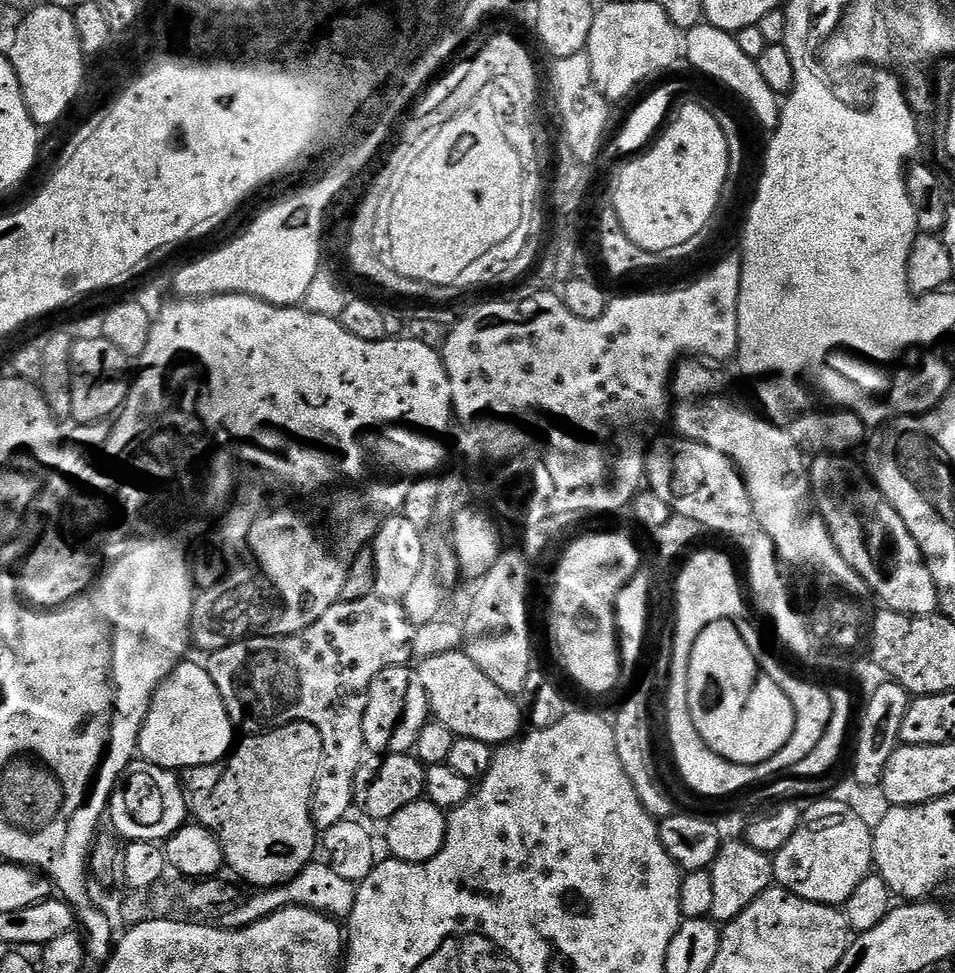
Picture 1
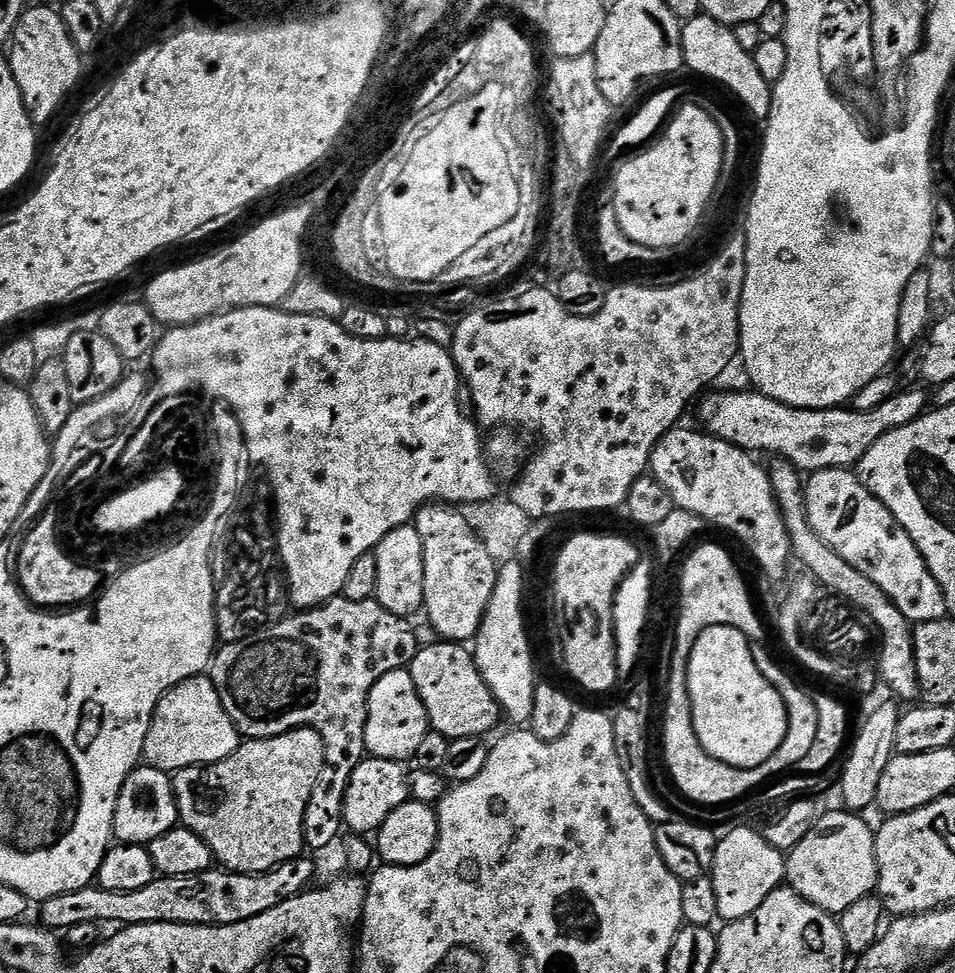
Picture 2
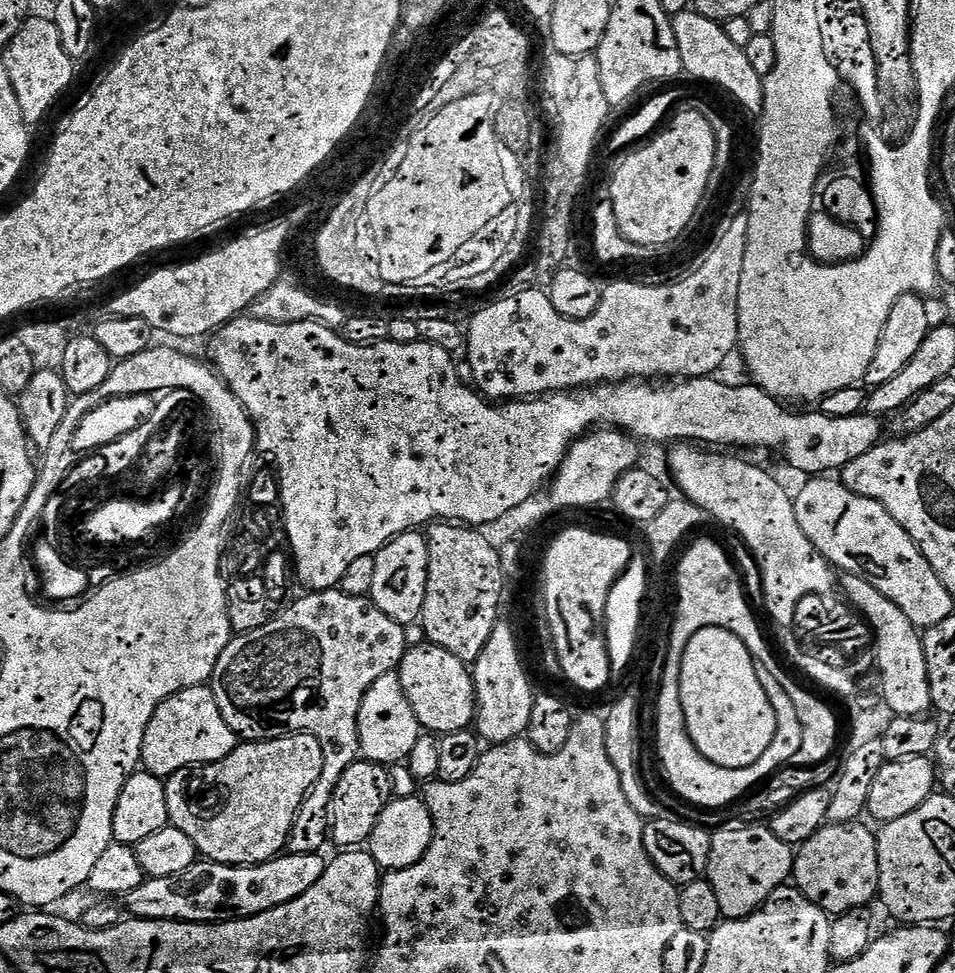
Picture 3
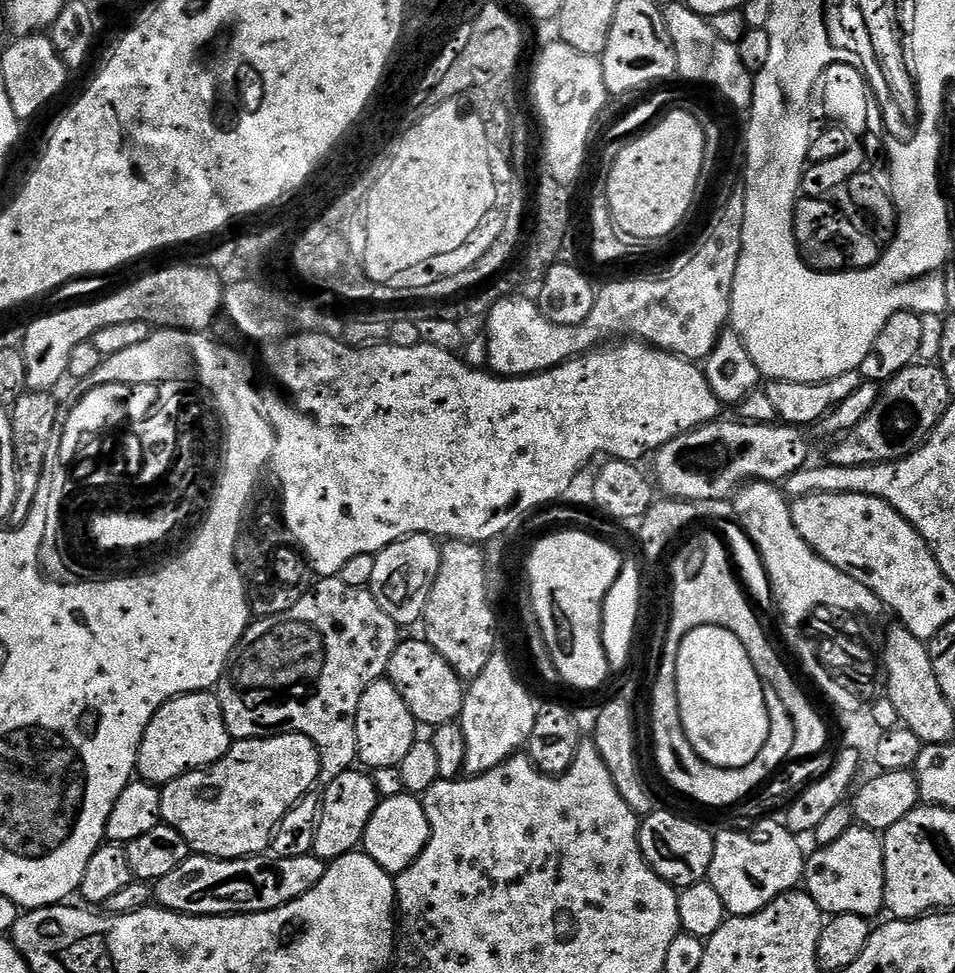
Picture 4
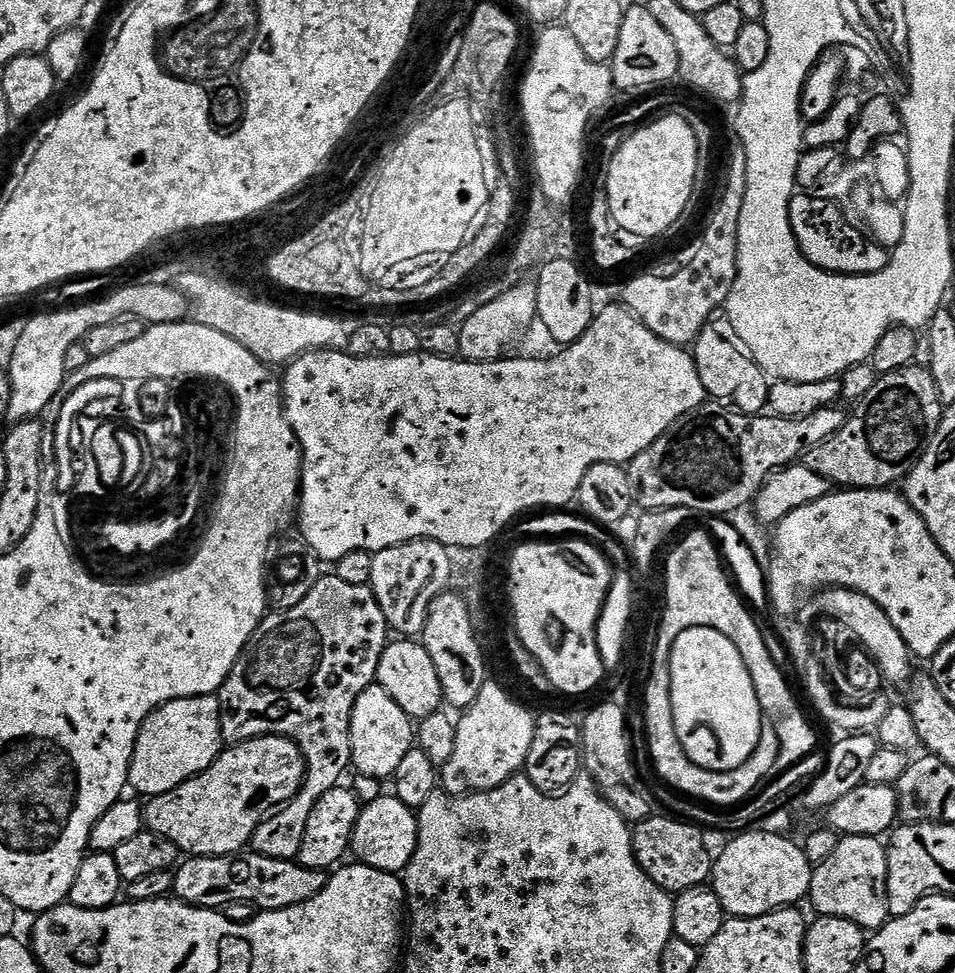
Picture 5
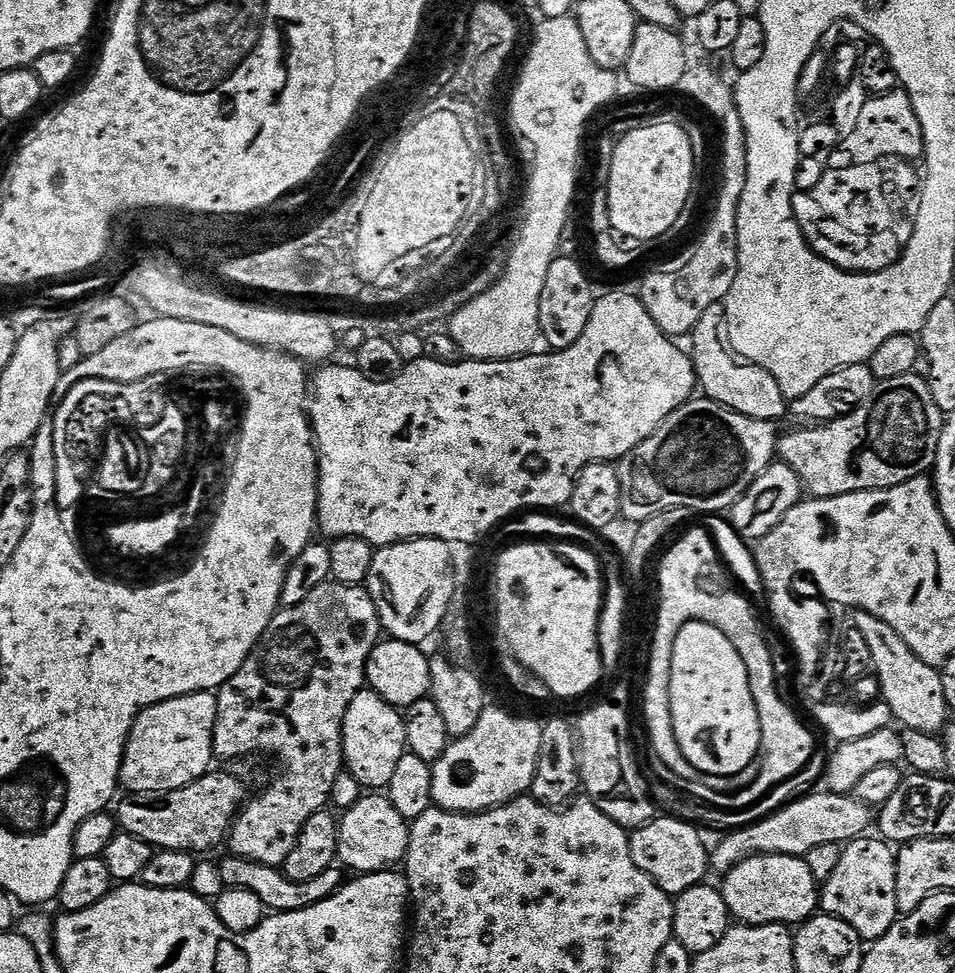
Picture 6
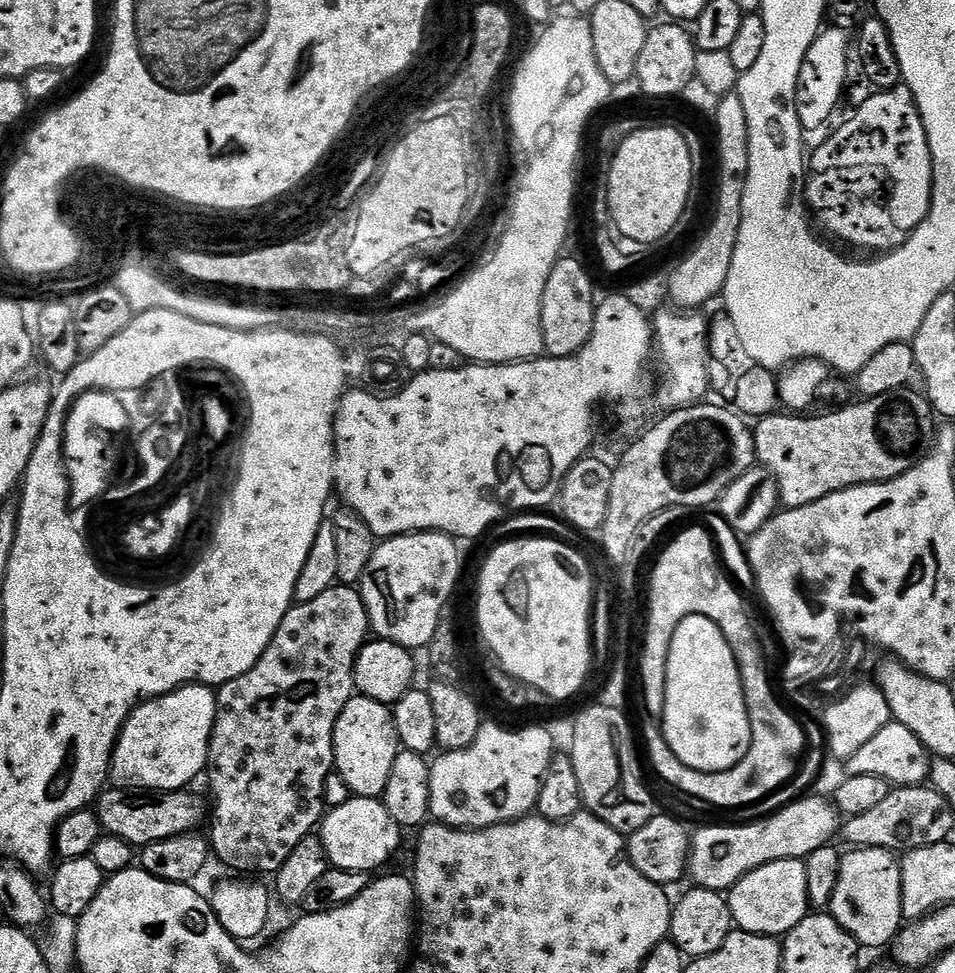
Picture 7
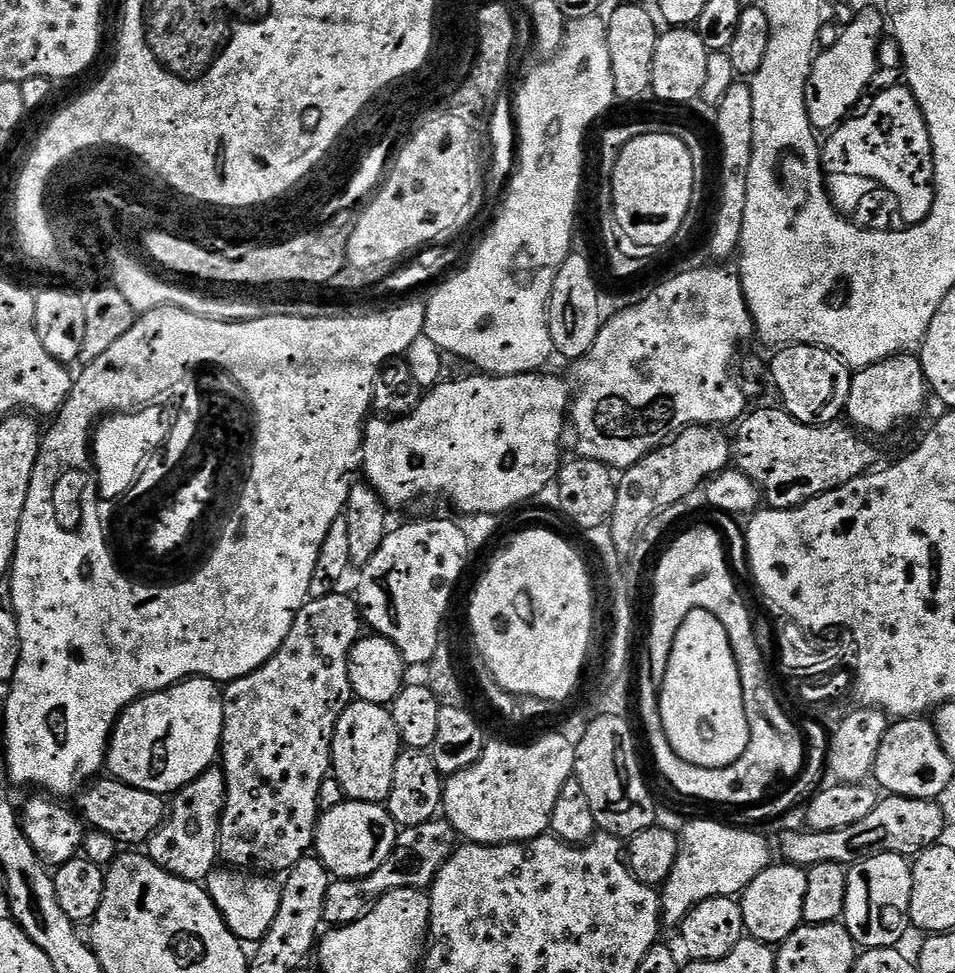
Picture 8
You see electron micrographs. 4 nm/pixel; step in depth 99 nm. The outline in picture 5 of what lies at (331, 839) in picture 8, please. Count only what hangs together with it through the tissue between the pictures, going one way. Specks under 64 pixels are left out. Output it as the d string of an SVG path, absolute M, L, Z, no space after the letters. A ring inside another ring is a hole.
M381 794L374 802L361 807L360 817L354 826L351 851L354 856L356 852L355 859L361 864L369 864L383 872L400 874L412 860L419 829L418 816L413 809L406 807L395 794Z

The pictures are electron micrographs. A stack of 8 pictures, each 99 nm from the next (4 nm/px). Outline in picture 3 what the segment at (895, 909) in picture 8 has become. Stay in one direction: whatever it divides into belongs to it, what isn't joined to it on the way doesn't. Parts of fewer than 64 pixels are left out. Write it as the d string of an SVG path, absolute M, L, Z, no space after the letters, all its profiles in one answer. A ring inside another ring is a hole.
M864 822L825 824L795 849L791 875L794 887L832 918L855 908L868 908L880 890L876 837Z

